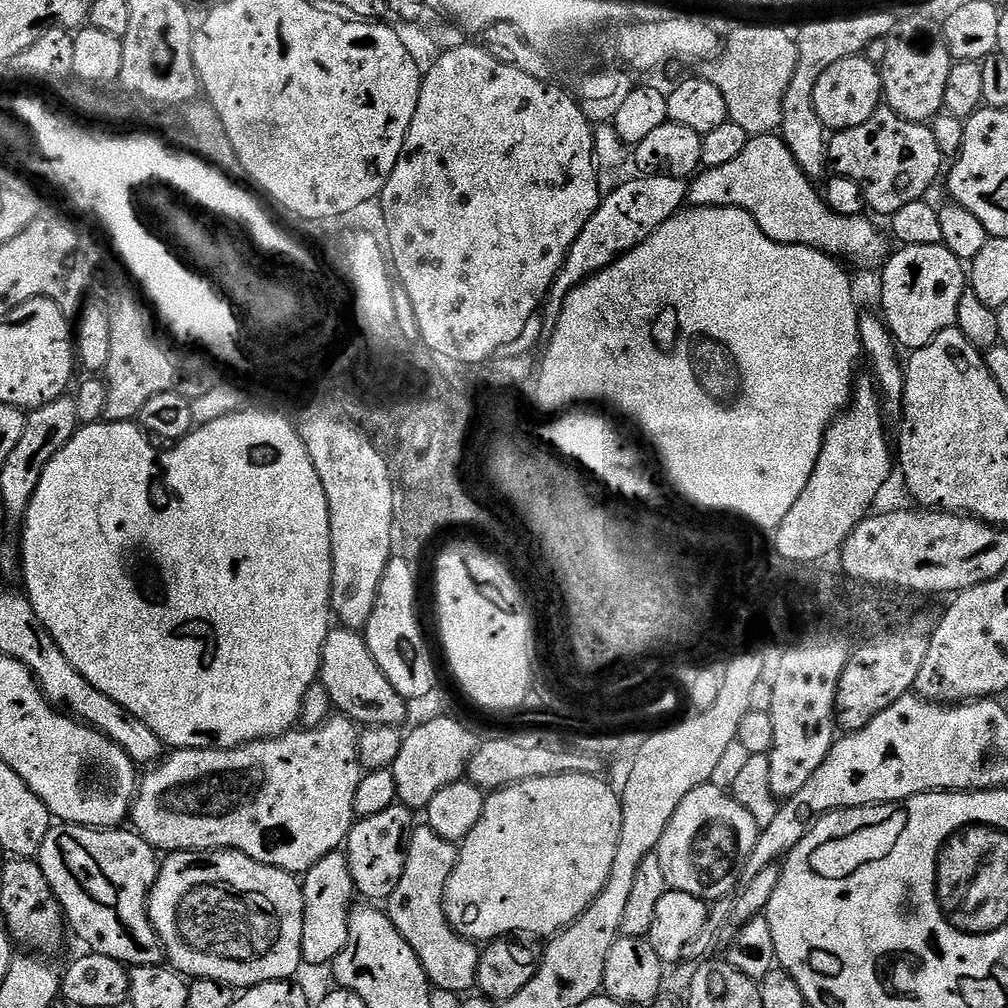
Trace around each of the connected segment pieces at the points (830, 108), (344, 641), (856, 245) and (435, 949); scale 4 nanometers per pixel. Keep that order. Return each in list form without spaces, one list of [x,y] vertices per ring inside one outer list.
[[[864,54],[842,58],[842,62],[834,62],[834,66],[818,78],[818,86],[814,86],[814,110],[825,129],[837,133],[862,126],[862,122],[869,120],[882,106],[884,84],[880,81],[880,68],[872,65],[868,58]]]
[[[343,626],[329,631],[322,658],[320,659],[319,683],[326,686],[332,699],[333,709],[339,715],[347,716],[357,726],[370,728],[400,728],[408,716],[409,705],[390,686],[386,674],[374,662],[367,639],[359,631]]]
[[[771,134],[753,136],[748,141],[746,150],[726,162],[726,166],[704,168],[688,185],[688,204],[693,208],[737,208],[746,210],[758,222],[760,229],[768,235],[775,244],[797,244],[810,246],[827,256],[835,256],[849,265],[857,264],[860,268],[879,269],[890,255],[889,237],[880,233],[875,219],[867,220],[867,215],[839,216],[830,210],[823,195],[815,188],[813,181],[798,166],[794,154],[784,144],[779,135]]]
[[[416,826],[408,837],[407,850],[402,878],[386,902],[387,914],[410,950],[418,954],[418,962],[422,962],[422,970],[426,970],[433,989],[471,993],[476,988],[481,949],[473,941],[458,935],[444,913],[444,891],[456,865],[457,845],[434,834],[432,828]]]

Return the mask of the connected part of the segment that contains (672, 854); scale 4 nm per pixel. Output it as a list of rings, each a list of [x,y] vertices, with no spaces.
[[[709,782],[701,788],[690,790],[690,794],[682,798],[682,806],[674,810],[674,818],[670,818],[670,826],[666,826],[666,834],[662,834],[662,842],[658,849],[662,874],[666,874],[669,889],[694,894],[694,898],[709,902],[731,897],[741,883],[744,867],[759,837],[760,830],[747,807],[740,805],[725,789],[716,788]]]

